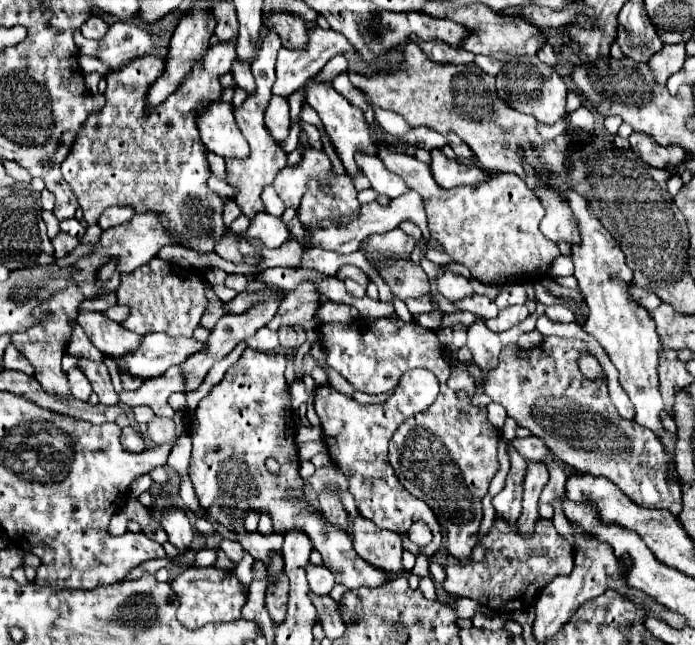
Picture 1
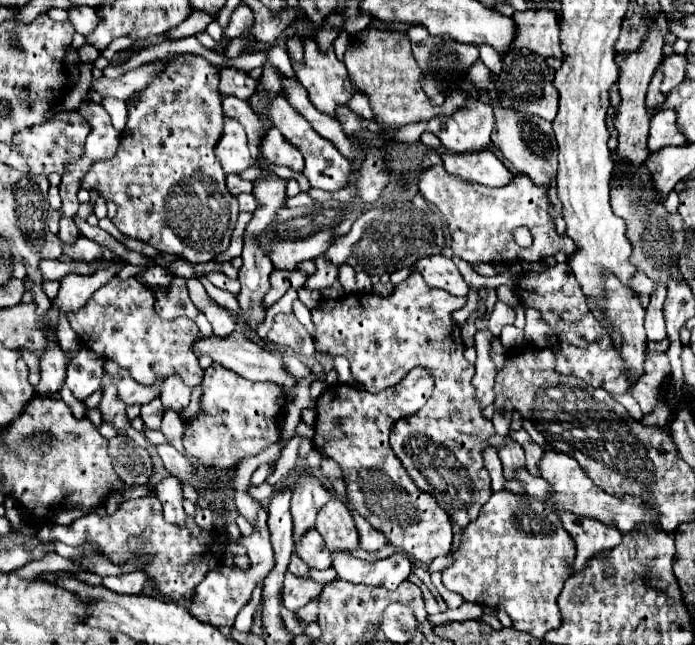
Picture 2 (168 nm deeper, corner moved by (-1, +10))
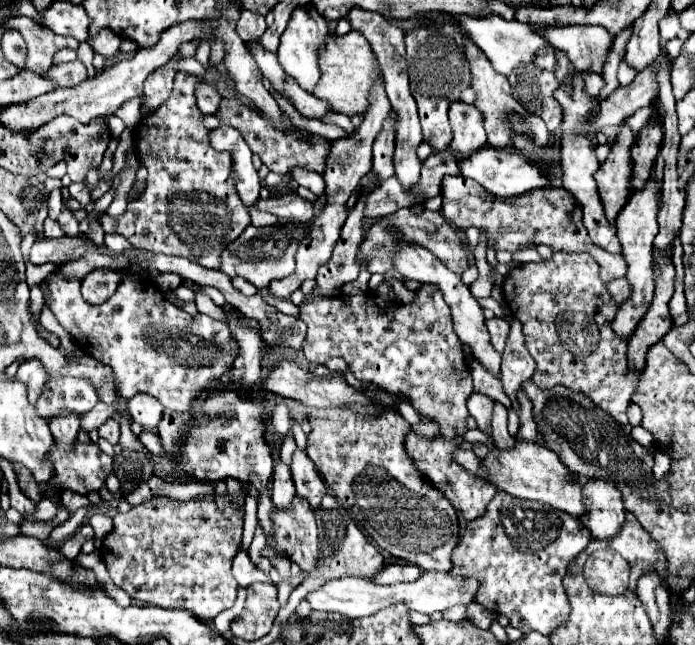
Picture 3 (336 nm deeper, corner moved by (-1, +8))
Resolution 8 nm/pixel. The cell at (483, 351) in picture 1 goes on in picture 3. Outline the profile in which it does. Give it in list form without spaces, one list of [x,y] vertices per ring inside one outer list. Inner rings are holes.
[[[473,392],[469,398],[467,398],[467,408],[469,408],[469,414],[477,420],[479,428],[489,432],[491,434],[491,416],[493,416],[493,406],[495,406],[495,400],[489,398],[487,394],[481,394],[481,392]]]

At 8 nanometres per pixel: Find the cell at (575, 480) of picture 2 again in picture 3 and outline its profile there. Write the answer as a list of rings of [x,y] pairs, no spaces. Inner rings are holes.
[[[517,442],[513,450],[493,450],[487,456],[485,466],[491,470],[489,482],[493,482],[501,492],[507,492],[511,496],[525,498],[525,500],[539,500],[547,506],[555,506],[555,510],[569,512],[571,516],[577,516],[577,518],[587,514],[583,484],[561,462],[561,458],[547,446],[539,446],[535,442]]]

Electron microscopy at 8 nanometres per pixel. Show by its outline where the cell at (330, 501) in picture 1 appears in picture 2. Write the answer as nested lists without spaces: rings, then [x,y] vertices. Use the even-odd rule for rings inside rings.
[[[341,500],[327,502],[319,514],[315,528],[325,540],[329,552],[353,552],[359,548],[359,532],[349,508]]]

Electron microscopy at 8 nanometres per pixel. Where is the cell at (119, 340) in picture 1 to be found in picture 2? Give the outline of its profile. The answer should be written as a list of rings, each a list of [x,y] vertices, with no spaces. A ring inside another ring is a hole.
[[[115,276],[103,288],[99,288],[81,310],[69,312],[67,318],[85,346],[89,346],[101,358],[115,360],[137,384],[153,386],[157,380],[163,382],[177,374],[187,386],[195,388],[201,380],[199,358],[193,354],[193,344],[203,334],[187,316],[173,320],[159,318],[155,312],[155,302],[157,298],[151,288],[143,286],[135,278],[121,280]]]

